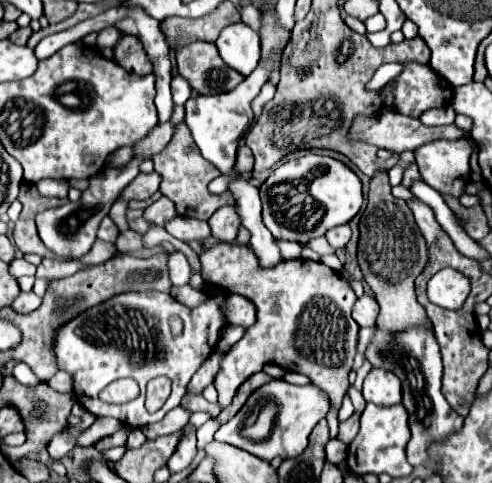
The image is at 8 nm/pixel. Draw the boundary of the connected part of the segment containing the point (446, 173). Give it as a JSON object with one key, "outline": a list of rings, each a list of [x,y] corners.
{"outline":[[[436,140],[416,150],[418,170],[428,186],[440,194],[452,194],[460,198],[470,176],[470,156],[474,152],[474,140]]]}

